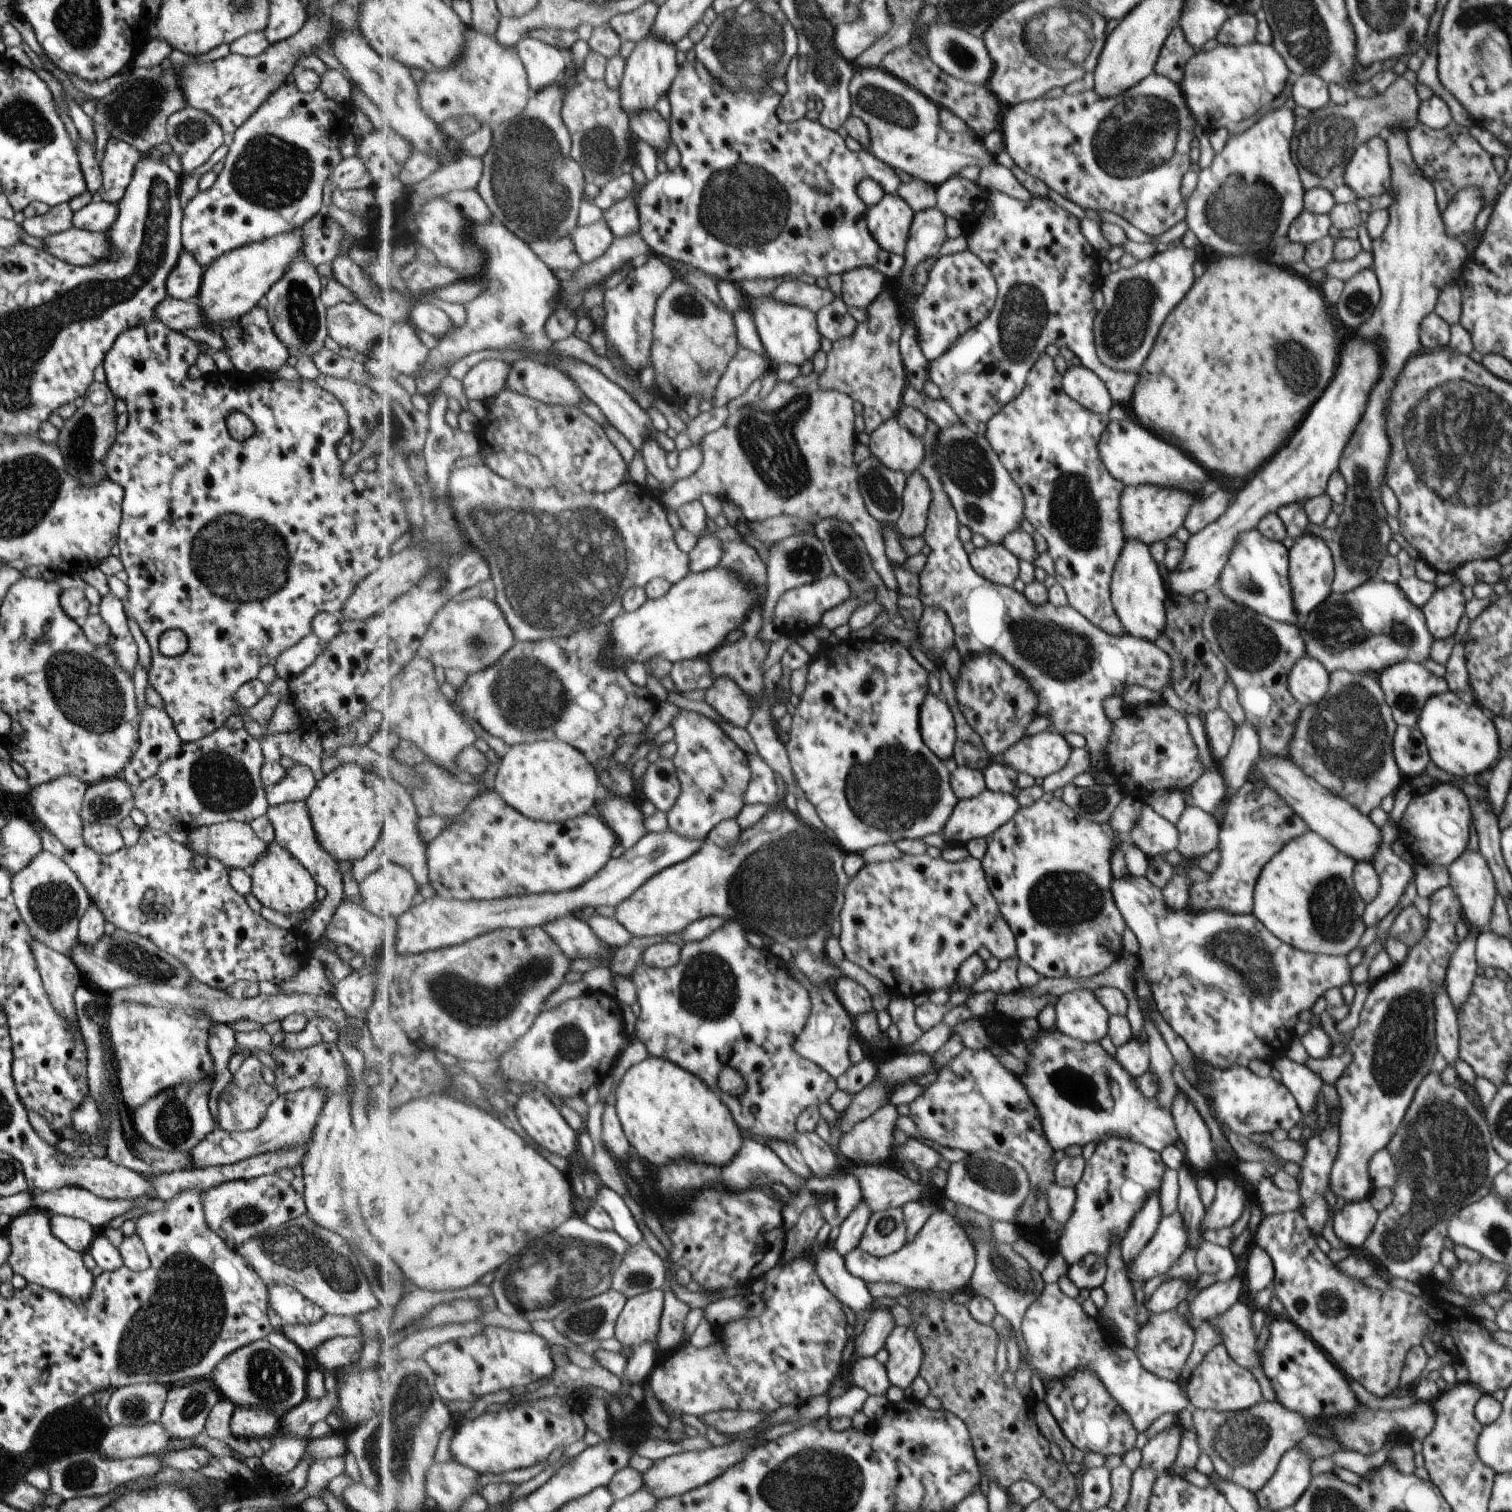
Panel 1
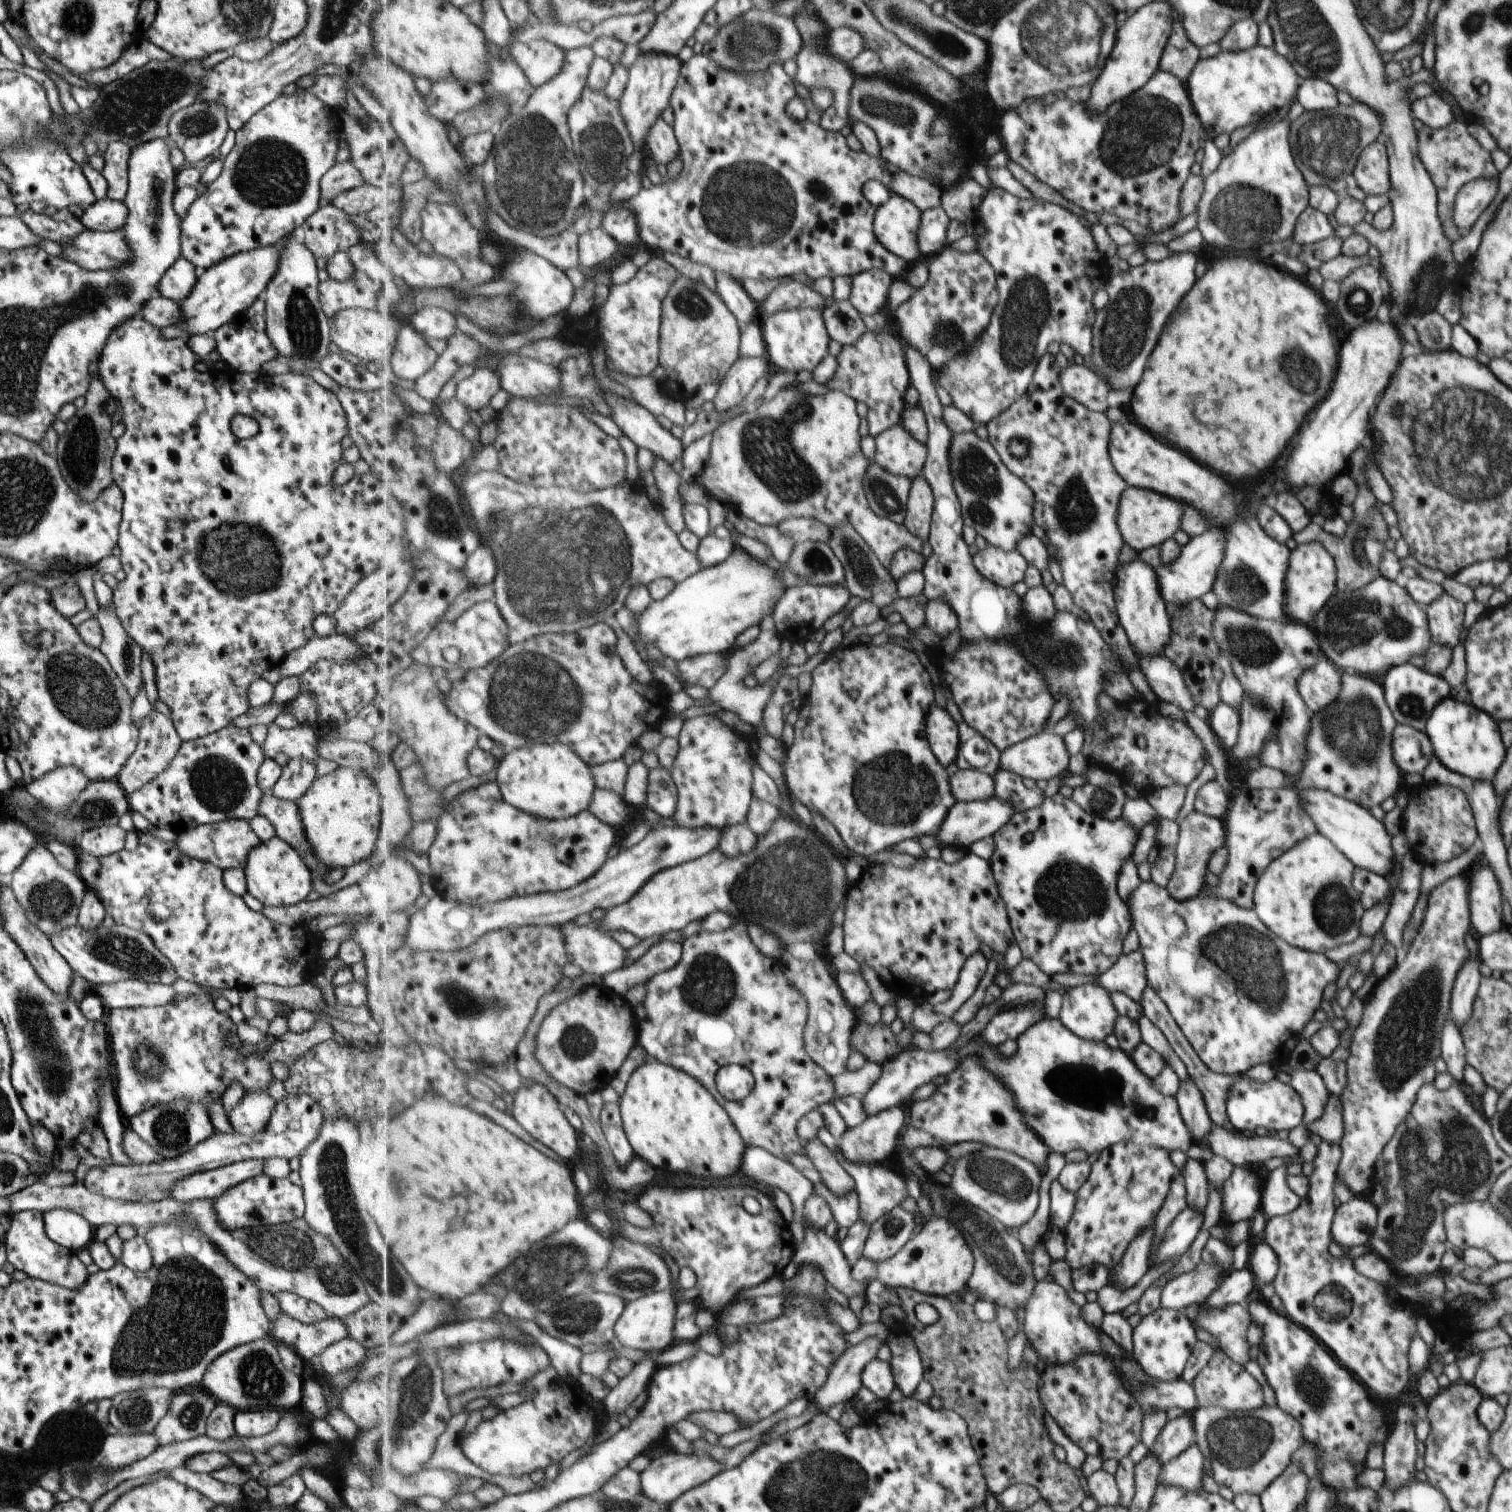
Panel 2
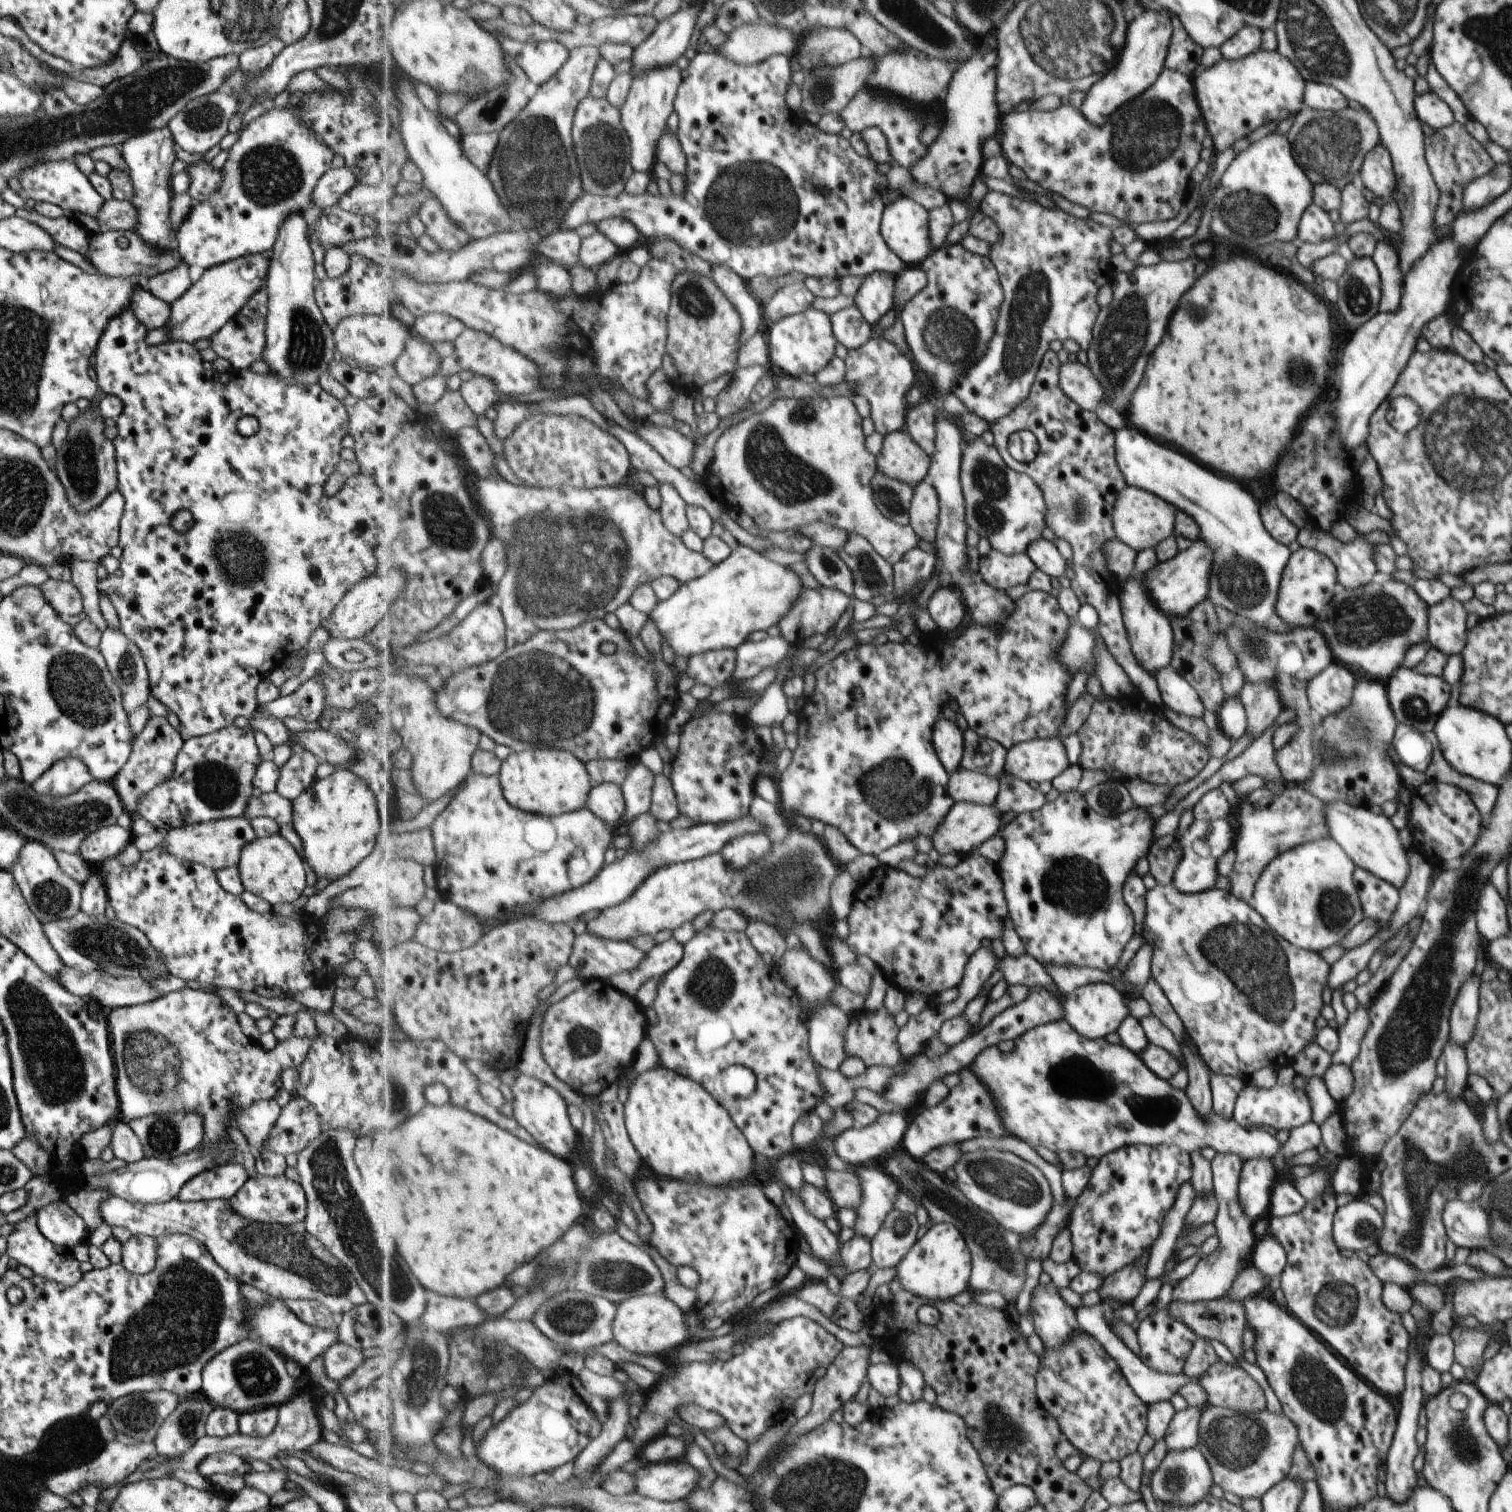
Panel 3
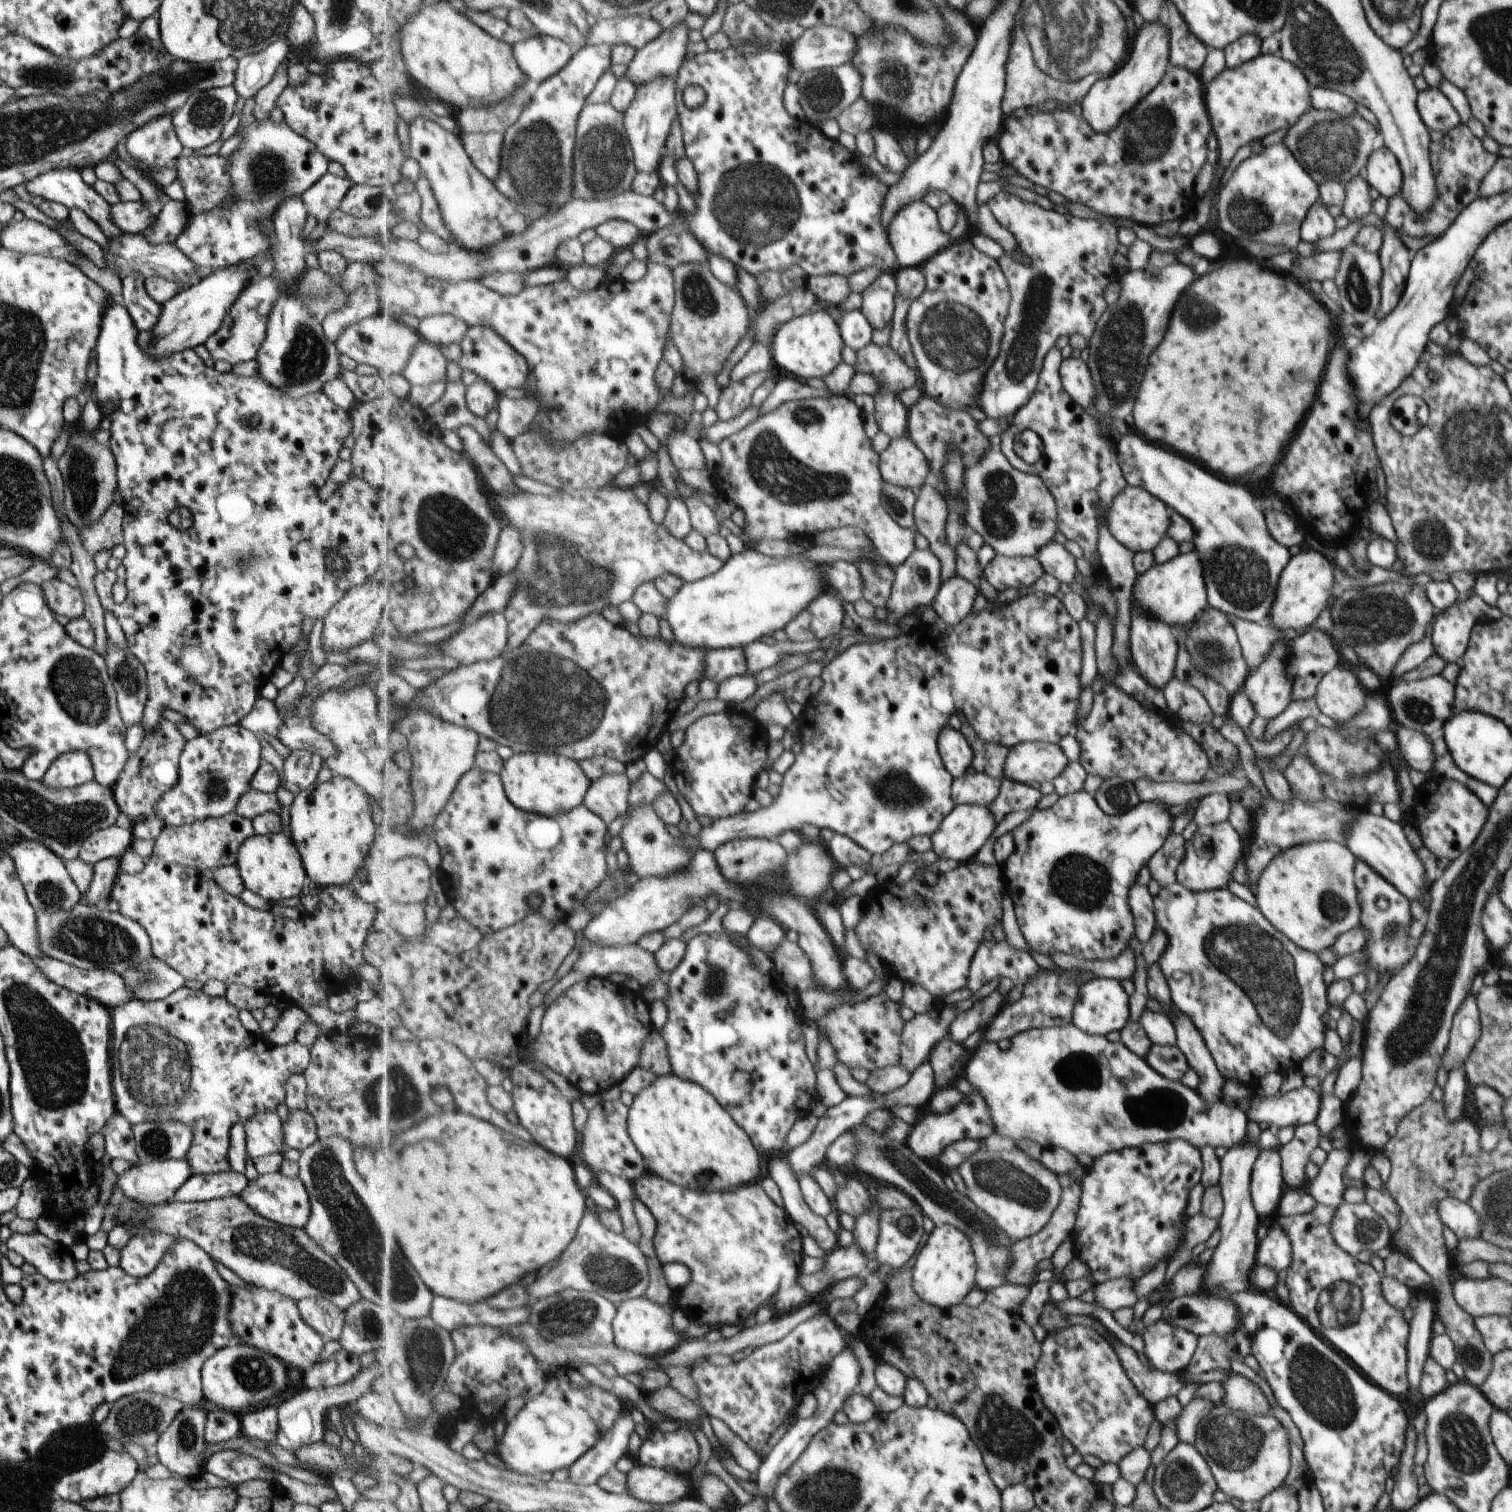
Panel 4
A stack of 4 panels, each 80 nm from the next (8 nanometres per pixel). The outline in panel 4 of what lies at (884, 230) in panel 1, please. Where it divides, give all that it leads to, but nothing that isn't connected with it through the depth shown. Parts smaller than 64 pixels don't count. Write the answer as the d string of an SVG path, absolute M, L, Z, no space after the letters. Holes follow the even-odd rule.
M917 201L901 209L890 225L889 240L902 267L922 267L953 242L941 226L937 210L925 201Z

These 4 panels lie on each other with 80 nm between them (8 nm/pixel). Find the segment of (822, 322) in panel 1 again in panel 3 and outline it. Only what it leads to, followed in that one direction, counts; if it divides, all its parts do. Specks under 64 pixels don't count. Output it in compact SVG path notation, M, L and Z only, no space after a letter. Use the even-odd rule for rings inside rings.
M857 304L841 309L831 316L838 342L848 349L859 349L873 338L873 325L865 320Z

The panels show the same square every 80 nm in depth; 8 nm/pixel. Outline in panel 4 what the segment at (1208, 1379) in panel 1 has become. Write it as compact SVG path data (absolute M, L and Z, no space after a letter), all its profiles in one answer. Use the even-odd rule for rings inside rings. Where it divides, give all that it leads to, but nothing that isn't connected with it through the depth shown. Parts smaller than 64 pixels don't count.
M1232 1373L1222 1380L1225 1391L1221 1404L1232 1411L1243 1411L1246 1415L1264 1415L1270 1413L1269 1398L1265 1398L1265 1390L1253 1383L1253 1378L1245 1378Z

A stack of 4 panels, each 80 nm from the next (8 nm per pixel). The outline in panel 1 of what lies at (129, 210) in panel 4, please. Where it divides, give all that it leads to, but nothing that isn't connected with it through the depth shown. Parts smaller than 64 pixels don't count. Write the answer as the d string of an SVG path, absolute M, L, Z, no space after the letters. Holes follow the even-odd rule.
M94 198L72 214L72 226L76 229L104 233L117 218L118 208L115 203Z

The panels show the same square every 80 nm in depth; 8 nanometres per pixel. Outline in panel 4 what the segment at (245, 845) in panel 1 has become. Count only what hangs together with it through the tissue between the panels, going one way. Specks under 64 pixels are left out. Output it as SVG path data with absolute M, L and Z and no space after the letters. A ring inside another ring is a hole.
M231 811L220 817L206 818L176 827L164 825L154 840L152 856L166 863L212 872L220 866L235 865L239 845L253 835L252 822Z

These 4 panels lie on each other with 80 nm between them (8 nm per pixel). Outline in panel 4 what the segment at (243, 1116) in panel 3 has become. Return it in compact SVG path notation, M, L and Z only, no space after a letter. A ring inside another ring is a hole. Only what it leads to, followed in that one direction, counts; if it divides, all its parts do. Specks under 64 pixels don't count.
M275 1110L254 1114L242 1125L246 1156L252 1160L268 1155L281 1155L285 1152L282 1122L279 1121Z

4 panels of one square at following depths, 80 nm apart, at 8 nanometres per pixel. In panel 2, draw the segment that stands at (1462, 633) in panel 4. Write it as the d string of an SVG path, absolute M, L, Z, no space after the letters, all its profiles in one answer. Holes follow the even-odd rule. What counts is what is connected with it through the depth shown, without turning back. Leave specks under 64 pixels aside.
M1445 592L1428 605L1429 634L1433 644L1452 649L1459 644L1464 603Z

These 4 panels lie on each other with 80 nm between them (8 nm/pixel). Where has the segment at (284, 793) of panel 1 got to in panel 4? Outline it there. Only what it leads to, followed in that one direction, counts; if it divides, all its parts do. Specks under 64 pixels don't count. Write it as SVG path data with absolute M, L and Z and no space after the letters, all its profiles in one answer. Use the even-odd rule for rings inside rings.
M292 750L282 760L285 788L295 796L300 790L311 786L318 770L324 766L317 753L306 750Z

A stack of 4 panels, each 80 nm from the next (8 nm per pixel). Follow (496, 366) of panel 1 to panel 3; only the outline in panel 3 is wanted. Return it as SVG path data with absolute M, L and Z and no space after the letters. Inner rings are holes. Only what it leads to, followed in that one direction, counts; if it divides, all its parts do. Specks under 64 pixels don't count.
M481 375L473 377L466 383L462 382L459 389L471 410L481 417L491 406L497 407L501 393L492 379Z

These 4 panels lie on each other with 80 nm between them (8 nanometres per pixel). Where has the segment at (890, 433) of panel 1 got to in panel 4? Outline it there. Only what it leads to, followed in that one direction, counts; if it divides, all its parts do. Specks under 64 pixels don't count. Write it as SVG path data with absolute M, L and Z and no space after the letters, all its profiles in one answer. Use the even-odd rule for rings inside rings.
M907 435L892 439L880 454L880 471L885 482L913 489L918 494L932 467L924 451Z

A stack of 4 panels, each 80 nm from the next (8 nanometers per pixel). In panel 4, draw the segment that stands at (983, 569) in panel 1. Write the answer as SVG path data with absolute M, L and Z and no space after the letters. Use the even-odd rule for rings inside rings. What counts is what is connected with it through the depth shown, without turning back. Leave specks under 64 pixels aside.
M1002 554L983 570L983 576L997 592L1005 588L1033 588L1045 573L1045 567L1037 557L1006 557Z

